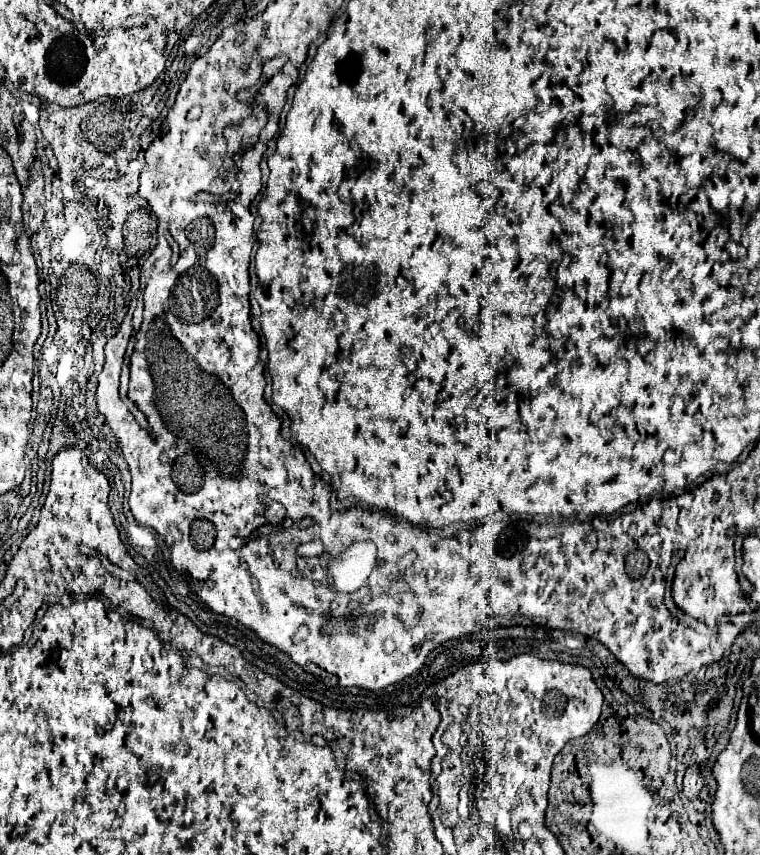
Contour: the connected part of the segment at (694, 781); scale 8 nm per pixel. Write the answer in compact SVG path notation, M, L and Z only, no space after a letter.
M691 765L691 767L685 771L685 777L683 777L683 795L689 797L689 799L695 799L701 789L703 789L701 769L699 769L697 765Z

